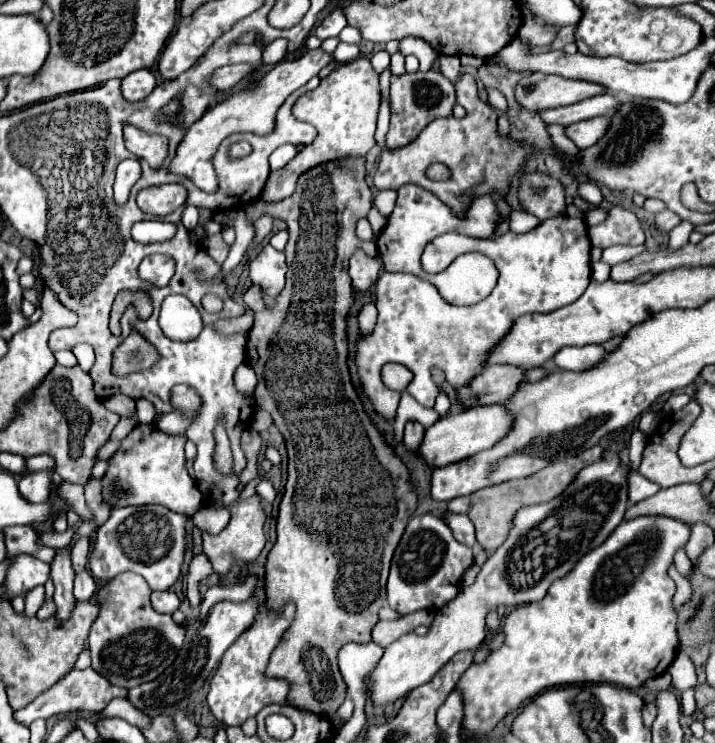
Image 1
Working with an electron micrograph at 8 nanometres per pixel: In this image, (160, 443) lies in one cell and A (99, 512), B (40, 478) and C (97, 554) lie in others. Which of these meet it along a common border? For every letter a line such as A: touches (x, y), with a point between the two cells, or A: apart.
A: touches (103, 495)
B: apart
C: touches (152, 503)

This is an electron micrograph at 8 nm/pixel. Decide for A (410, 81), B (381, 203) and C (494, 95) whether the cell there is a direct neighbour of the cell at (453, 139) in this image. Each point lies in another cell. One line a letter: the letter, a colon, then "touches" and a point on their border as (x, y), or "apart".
A: touches (419, 133)
B: touches (387, 189)
C: touches (491, 106)

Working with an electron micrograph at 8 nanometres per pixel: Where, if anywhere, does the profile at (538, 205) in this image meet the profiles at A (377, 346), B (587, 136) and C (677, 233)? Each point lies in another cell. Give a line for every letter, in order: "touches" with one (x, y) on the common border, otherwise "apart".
A: touches (553, 217)
B: apart
C: apart

